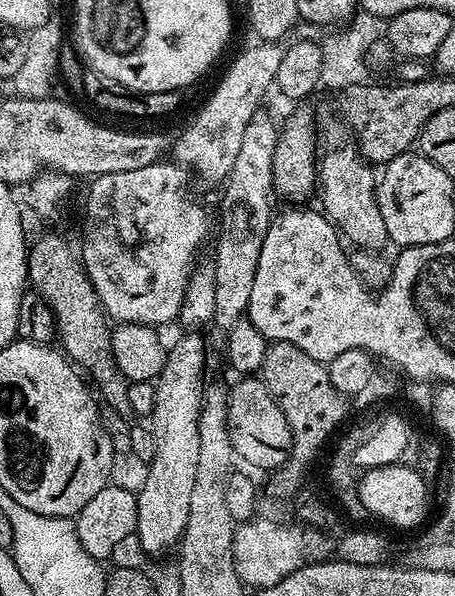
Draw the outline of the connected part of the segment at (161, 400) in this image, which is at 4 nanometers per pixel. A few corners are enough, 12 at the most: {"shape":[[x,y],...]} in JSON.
{"shape":[[171,343],[154,380],[155,458],[136,494],[145,555],[183,536],[197,475],[204,344]]}

